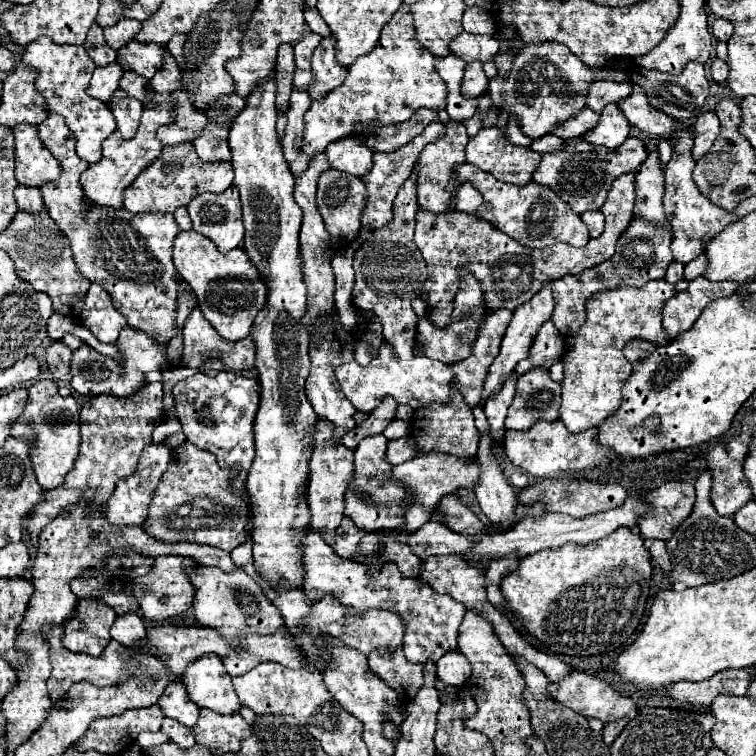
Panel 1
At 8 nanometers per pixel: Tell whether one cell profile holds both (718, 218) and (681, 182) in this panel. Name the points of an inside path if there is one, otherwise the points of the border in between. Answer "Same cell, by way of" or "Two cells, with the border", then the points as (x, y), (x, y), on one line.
Same cell, by way of (701, 200)

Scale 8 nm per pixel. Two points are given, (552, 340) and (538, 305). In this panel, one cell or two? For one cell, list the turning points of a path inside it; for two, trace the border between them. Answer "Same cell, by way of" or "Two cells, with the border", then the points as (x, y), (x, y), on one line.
Two cells, with the border (515, 372), (516, 365), (522, 359), (527, 359), (532, 341), (535, 339), (540, 327), (545, 322), (551, 320)

